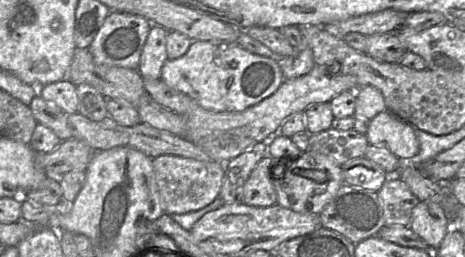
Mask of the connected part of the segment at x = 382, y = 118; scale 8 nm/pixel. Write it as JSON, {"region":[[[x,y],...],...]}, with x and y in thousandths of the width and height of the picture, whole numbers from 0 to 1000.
{"region":[[[834,428],[796,467],[785,525],[794,560],[832,572],[867,634],[888,626],[901,595],[892,494]]]}

